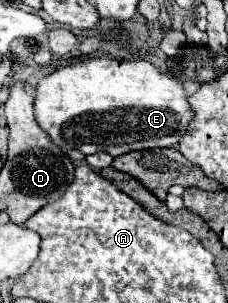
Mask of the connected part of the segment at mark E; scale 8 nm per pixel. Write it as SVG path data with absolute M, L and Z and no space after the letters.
M86 58L72 66L58 68L56 72L38 80L34 98L34 118L50 140L66 154L80 150L82 154L108 152L110 156L122 156L132 150L150 150L176 146L186 132L190 120L190 106L186 100L182 82L162 74L146 60L110 60L110 58Z

